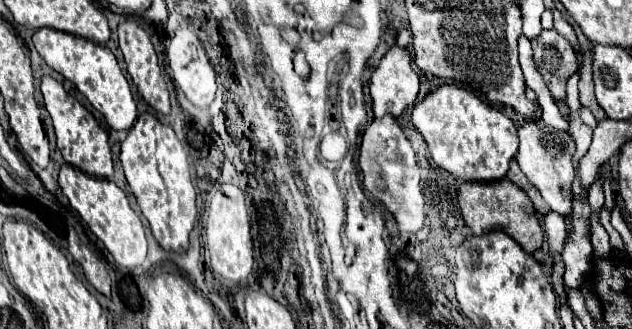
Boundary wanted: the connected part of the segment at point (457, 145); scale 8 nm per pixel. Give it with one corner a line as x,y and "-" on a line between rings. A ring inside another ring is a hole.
441,85
417,103
411,113
411,123
423,135
435,165
461,181
487,183
503,179
519,147
517,127
507,115
455,85

